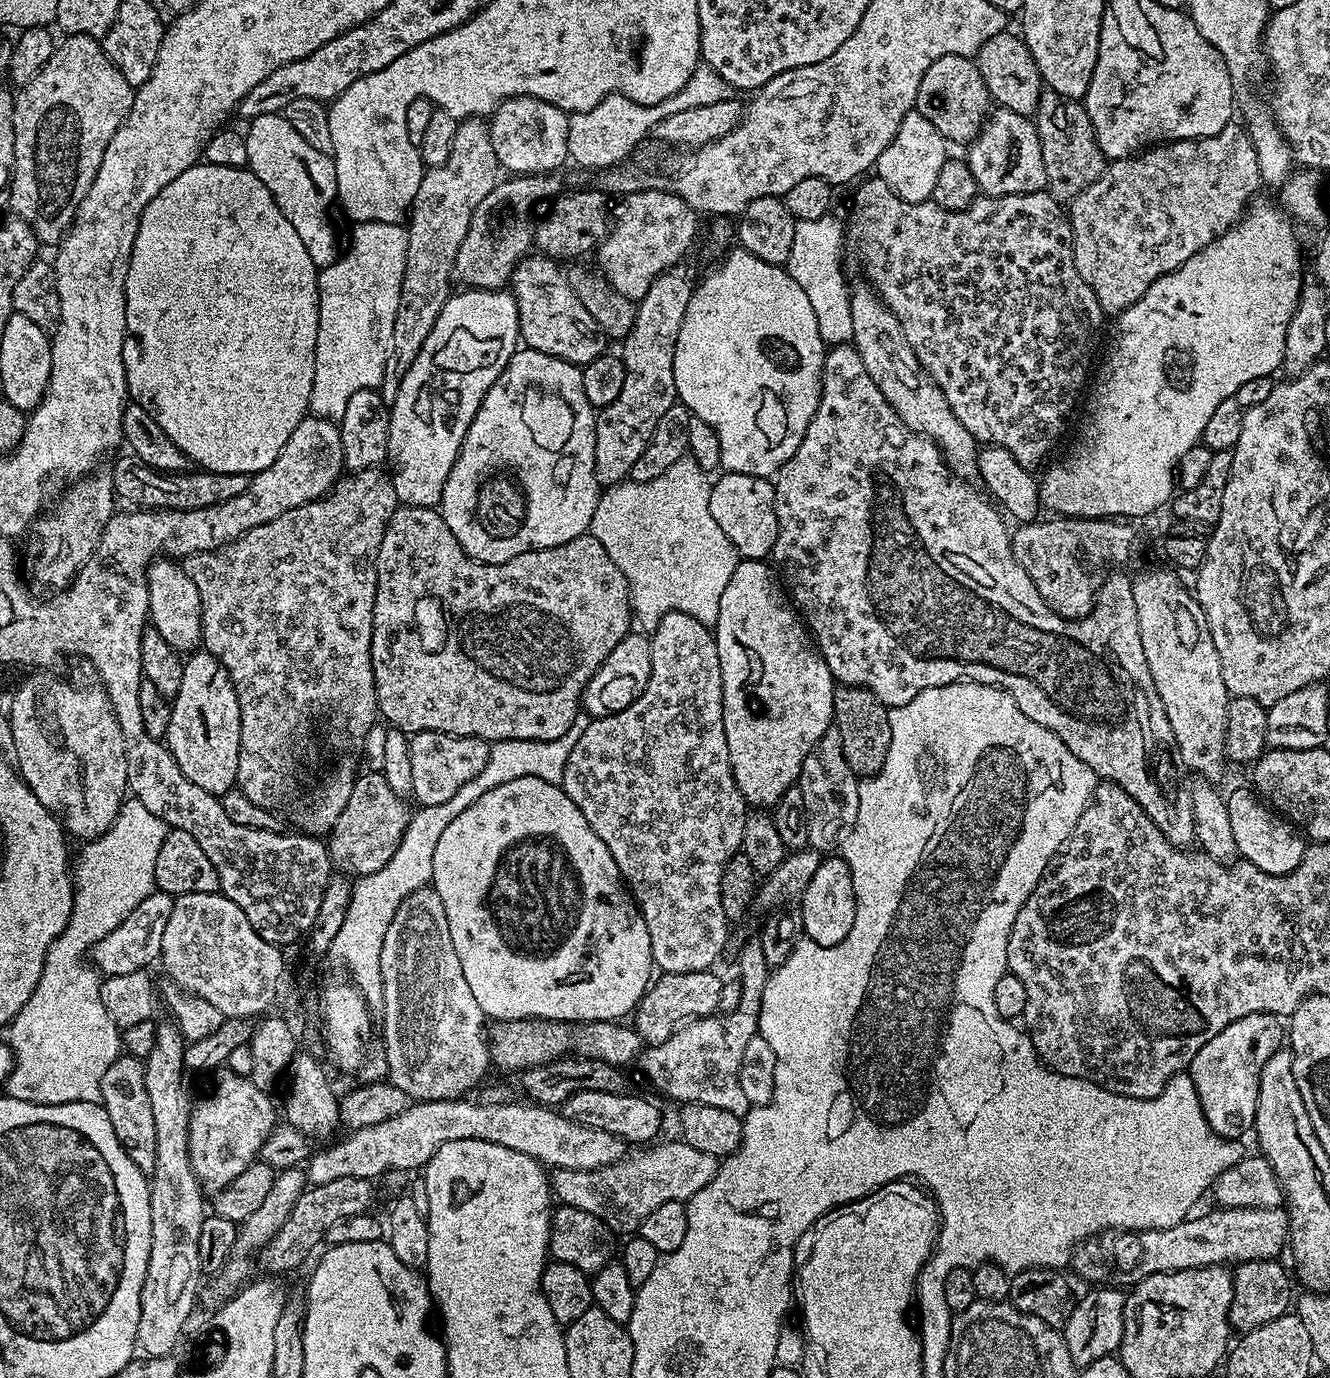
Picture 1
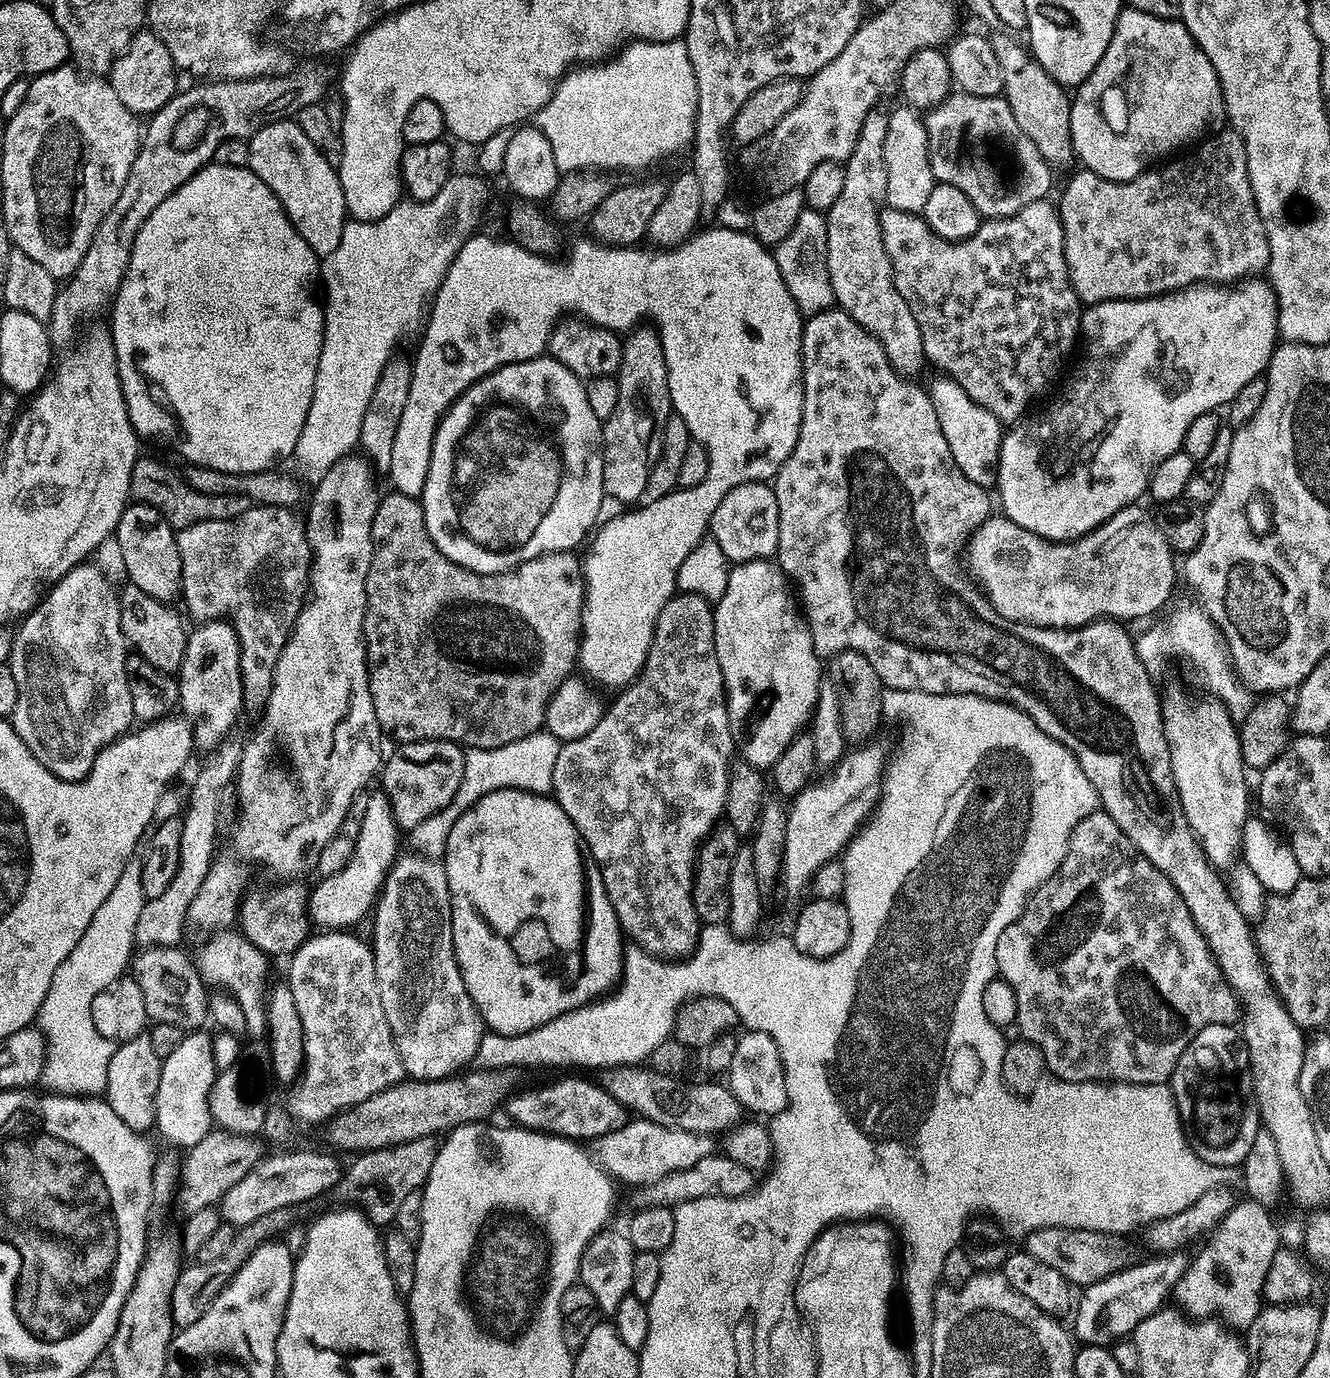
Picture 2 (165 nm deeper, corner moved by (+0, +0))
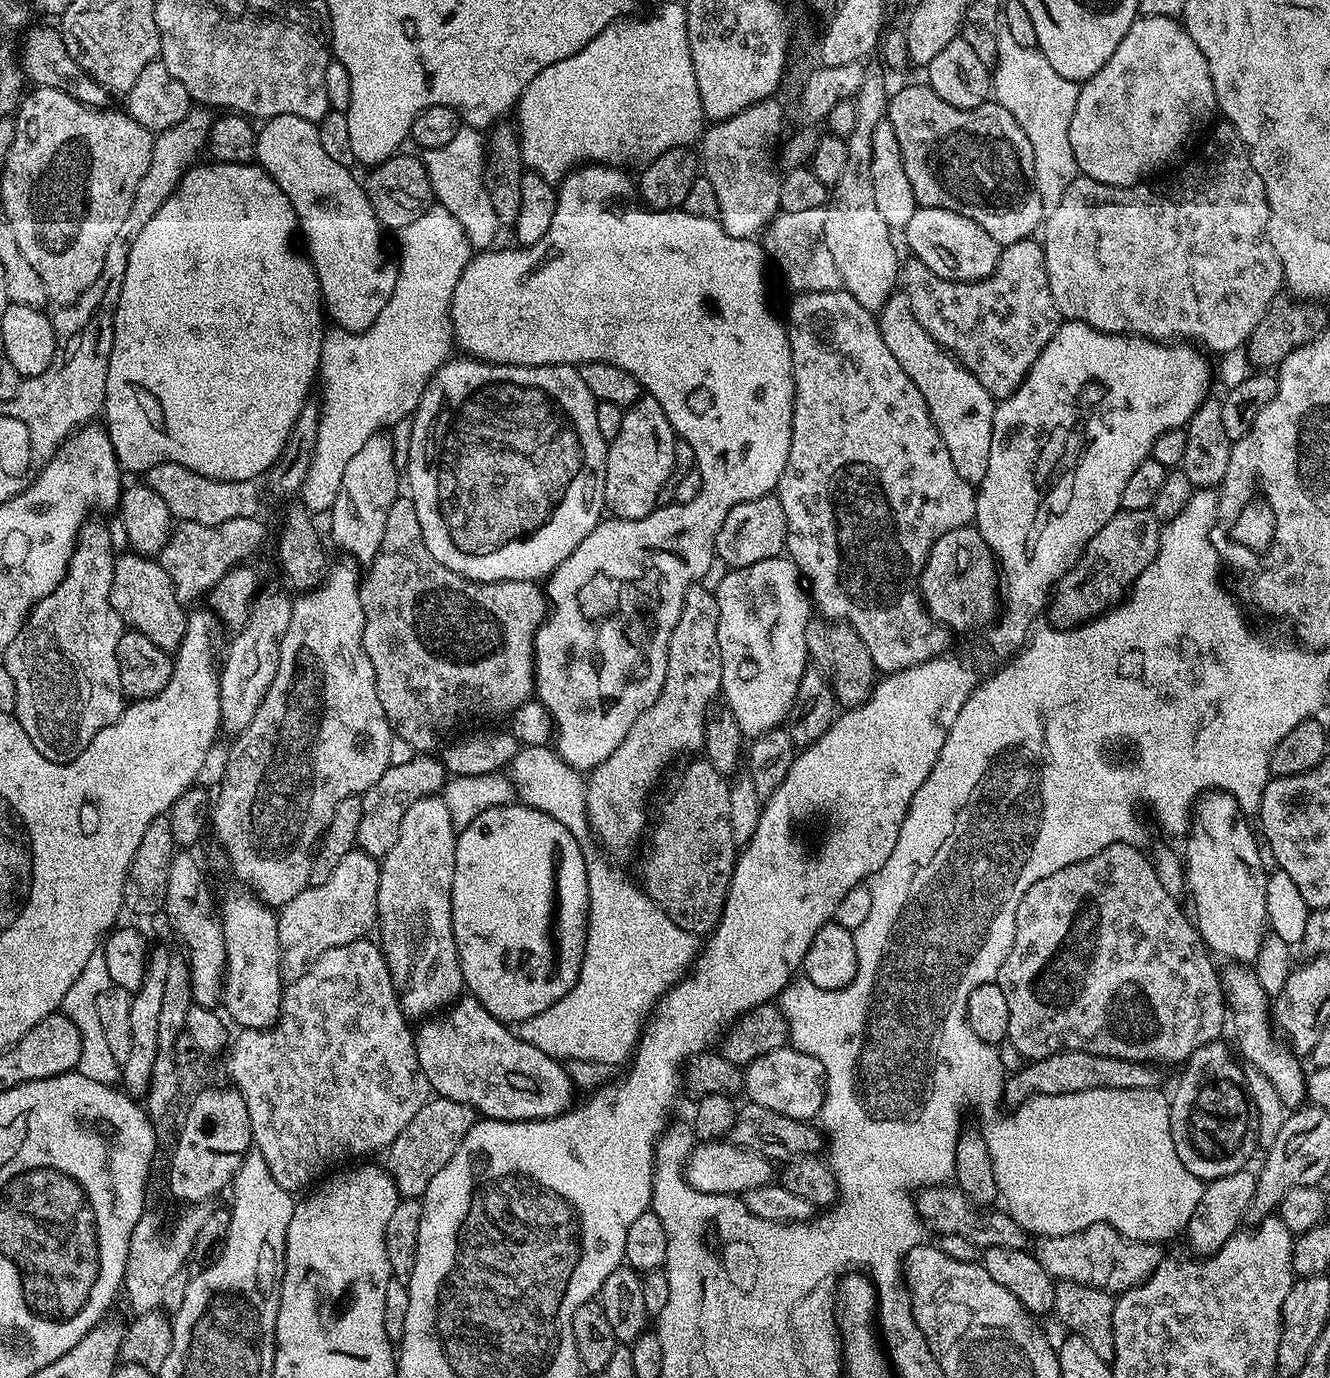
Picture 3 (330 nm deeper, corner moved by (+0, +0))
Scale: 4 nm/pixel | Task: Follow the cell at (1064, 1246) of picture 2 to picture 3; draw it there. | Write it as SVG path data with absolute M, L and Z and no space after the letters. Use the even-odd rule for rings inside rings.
M955 1186L922 1188L915 1193L914 1203L921 1221L931 1231L933 1228L940 1236L962 1234L962 1238L970 1238L970 1242L974 1242L981 1250L994 1246L1002 1246L1010 1250L1029 1247L1029 1233L1025 1232L1022 1226L1018 1226L1018 1222L1014 1222L1014 1218L1009 1216L1007 1211L992 1212L996 1210L978 1206L974 1202L970 1202L970 1198L966 1198L966 1194Z

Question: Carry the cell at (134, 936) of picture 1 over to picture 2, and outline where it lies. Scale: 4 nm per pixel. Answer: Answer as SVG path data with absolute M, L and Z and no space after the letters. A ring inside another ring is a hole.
M229 738L207 753L204 765L196 772L196 781L192 784L192 793L186 796L186 807L182 812L184 825L180 831L180 863L176 865L174 882L162 890L162 894L153 900L145 899L142 914L138 914L137 945L145 948L154 946L176 946L186 936L184 923L186 910L190 910L190 902L198 894L198 886L208 873L216 852L216 824L218 825L218 802L222 798L222 790L226 790L235 781L236 772L240 769L241 745Z

